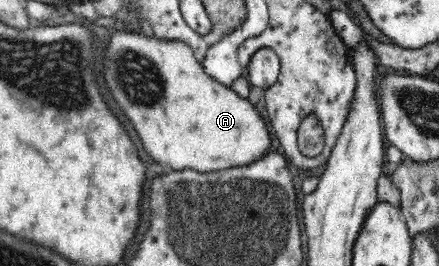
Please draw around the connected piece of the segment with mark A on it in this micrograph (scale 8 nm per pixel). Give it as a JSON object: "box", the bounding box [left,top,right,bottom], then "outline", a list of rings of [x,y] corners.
{"box":[101,31,271,172],"outline":[[[111,31],[109,39],[105,43],[105,59],[101,59],[101,75],[105,79],[105,85],[111,93],[111,99],[121,107],[123,115],[131,121],[137,137],[141,139],[143,147],[152,159],[159,161],[168,171],[183,171],[186,169],[193,169],[197,172],[217,171],[220,169],[227,169],[228,167],[235,167],[238,165],[247,165],[259,159],[263,154],[270,152],[271,149],[271,133],[269,126],[265,124],[263,117],[259,114],[253,104],[248,99],[239,97],[231,88],[223,85],[213,79],[207,72],[204,71],[202,62],[200,62],[193,53],[193,50],[185,42],[179,40],[165,40],[155,36],[147,37],[143,32],[129,31]]]}

